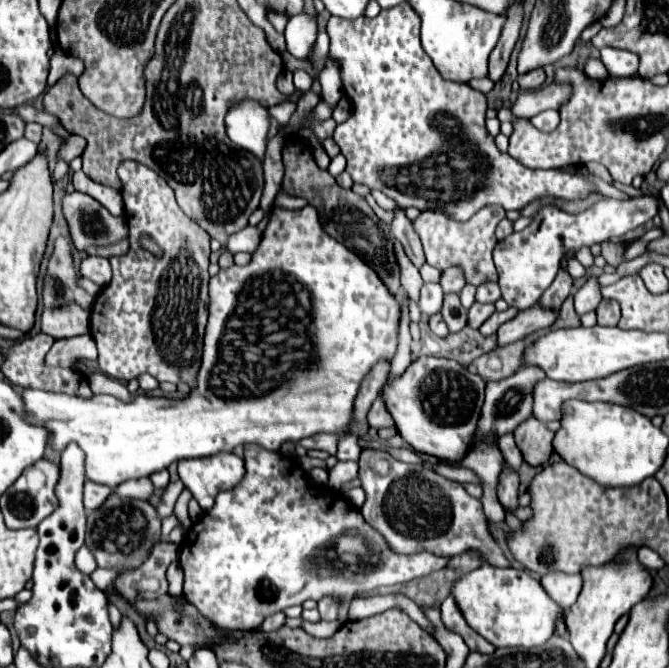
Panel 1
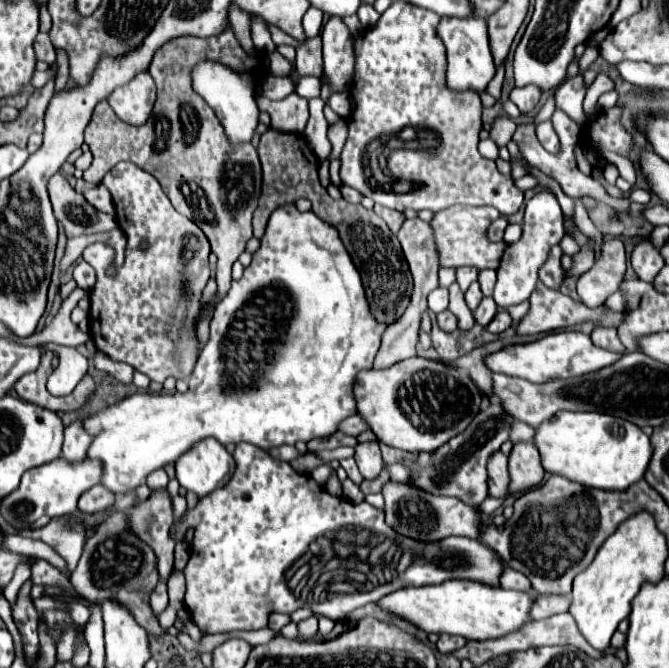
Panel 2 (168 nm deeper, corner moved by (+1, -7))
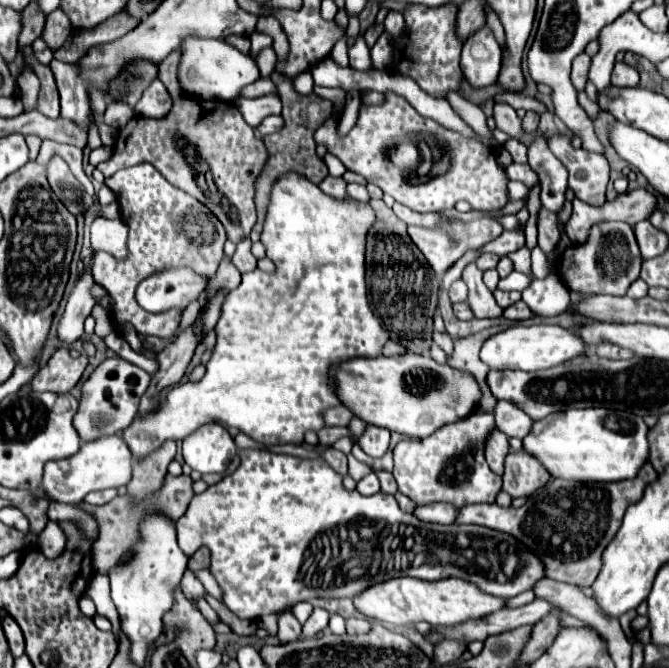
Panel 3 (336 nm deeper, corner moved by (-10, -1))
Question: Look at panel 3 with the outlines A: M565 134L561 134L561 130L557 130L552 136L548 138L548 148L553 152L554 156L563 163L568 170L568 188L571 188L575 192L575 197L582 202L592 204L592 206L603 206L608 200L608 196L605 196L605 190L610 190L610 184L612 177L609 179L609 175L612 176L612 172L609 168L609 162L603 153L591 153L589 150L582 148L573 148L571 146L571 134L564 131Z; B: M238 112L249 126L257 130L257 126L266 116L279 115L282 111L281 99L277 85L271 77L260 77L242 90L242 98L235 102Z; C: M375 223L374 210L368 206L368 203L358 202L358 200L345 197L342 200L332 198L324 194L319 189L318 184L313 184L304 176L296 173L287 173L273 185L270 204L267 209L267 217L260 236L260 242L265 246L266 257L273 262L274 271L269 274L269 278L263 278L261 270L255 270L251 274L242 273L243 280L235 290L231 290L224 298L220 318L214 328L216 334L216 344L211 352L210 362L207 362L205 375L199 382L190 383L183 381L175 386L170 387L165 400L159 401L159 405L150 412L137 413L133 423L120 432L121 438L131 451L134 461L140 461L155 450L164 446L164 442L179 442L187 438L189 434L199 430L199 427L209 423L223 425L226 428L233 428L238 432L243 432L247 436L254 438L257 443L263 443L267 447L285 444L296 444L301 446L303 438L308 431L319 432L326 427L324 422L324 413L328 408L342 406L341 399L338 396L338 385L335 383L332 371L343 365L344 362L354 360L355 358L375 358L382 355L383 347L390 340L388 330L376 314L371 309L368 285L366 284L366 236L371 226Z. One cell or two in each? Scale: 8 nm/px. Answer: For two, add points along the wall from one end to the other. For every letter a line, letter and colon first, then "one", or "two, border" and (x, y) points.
A: one
B: two, border (277, 94), (266, 93), (256, 97), (242, 97)
C: one

